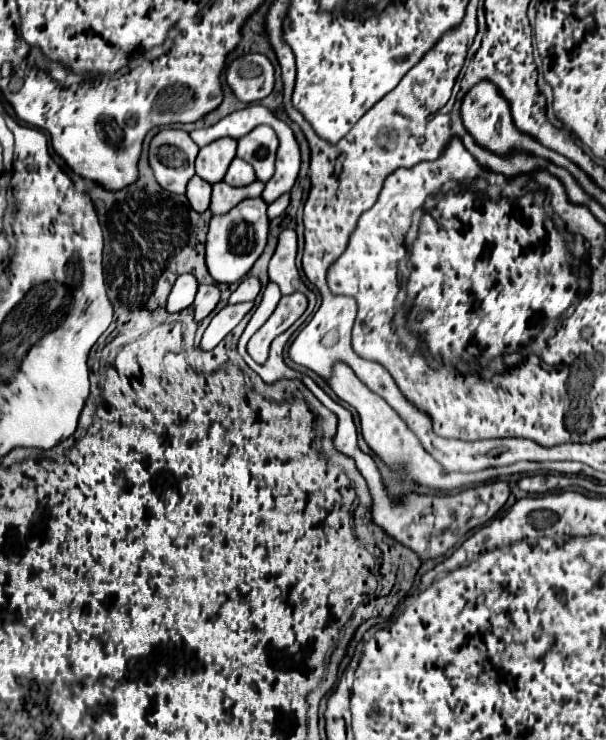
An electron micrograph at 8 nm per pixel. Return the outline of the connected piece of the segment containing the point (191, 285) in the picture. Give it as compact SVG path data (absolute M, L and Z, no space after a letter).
M191 273L179 275L175 285L173 285L173 291L169 293L169 299L167 299L167 311L169 313L177 313L177 311L187 309L193 303L195 293L197 293L195 275L191 275Z

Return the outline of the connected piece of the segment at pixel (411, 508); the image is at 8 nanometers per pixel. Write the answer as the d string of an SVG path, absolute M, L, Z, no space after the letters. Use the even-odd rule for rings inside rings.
M287 365L287 379L301 379L309 391L329 409L337 415L339 419L339 427L337 427L337 435L335 435L335 447L353 457L359 471L363 473L363 477L367 479L369 483L369 489L371 489L371 495L373 495L373 519L377 525L381 525L393 539L397 539L399 543L407 545L409 549L413 549L423 561L427 559L433 559L437 555L443 555L447 553L457 541L461 541L461 537L465 533L469 533L471 529L487 523L503 505L505 501L509 499L511 495L511 487L507 481L493 481L493 483L485 483L485 485L477 485L477 487L471 487L471 489L463 489L455 495L421 495L421 493L405 493L401 499L393 501L383 485L383 479L381 479L381 471L375 463L375 459L371 455L365 455L359 451L357 447L357 427L353 423L353 415L349 409L341 407L337 401L333 401L309 375L305 373L299 373L295 369L291 369ZM481 507L485 507L485 513L481 515Z

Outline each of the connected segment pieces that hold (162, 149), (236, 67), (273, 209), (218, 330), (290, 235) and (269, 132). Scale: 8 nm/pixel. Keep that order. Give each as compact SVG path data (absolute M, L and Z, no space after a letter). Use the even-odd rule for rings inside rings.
M179 129L159 131L149 147L149 165L157 183L171 193L185 193L187 181L195 175L199 147L189 133Z
M241 55L227 69L227 85L243 103L261 101L275 87L275 67L265 55Z
M283 193L277 201L273 201L271 205L269 205L269 209L267 209L267 215L269 215L269 219L275 219L275 217L279 217L285 209L287 209L287 205L289 205L289 201L291 201L291 195L289 193Z
M237 303L237 305L227 305L223 307L213 321L209 323L203 339L201 339L201 349L203 351L211 351L231 329L235 329L239 325L239 321L251 311L253 303Z
M287 229L287 245L277 245L275 255L269 263L269 279L279 285L281 293L301 291L311 297L311 291L299 277L295 257L297 257L297 233L293 229Z
M259 125L251 133L239 139L237 157L253 165L259 181L269 181L275 173L275 153L277 153L279 141L271 127Z

